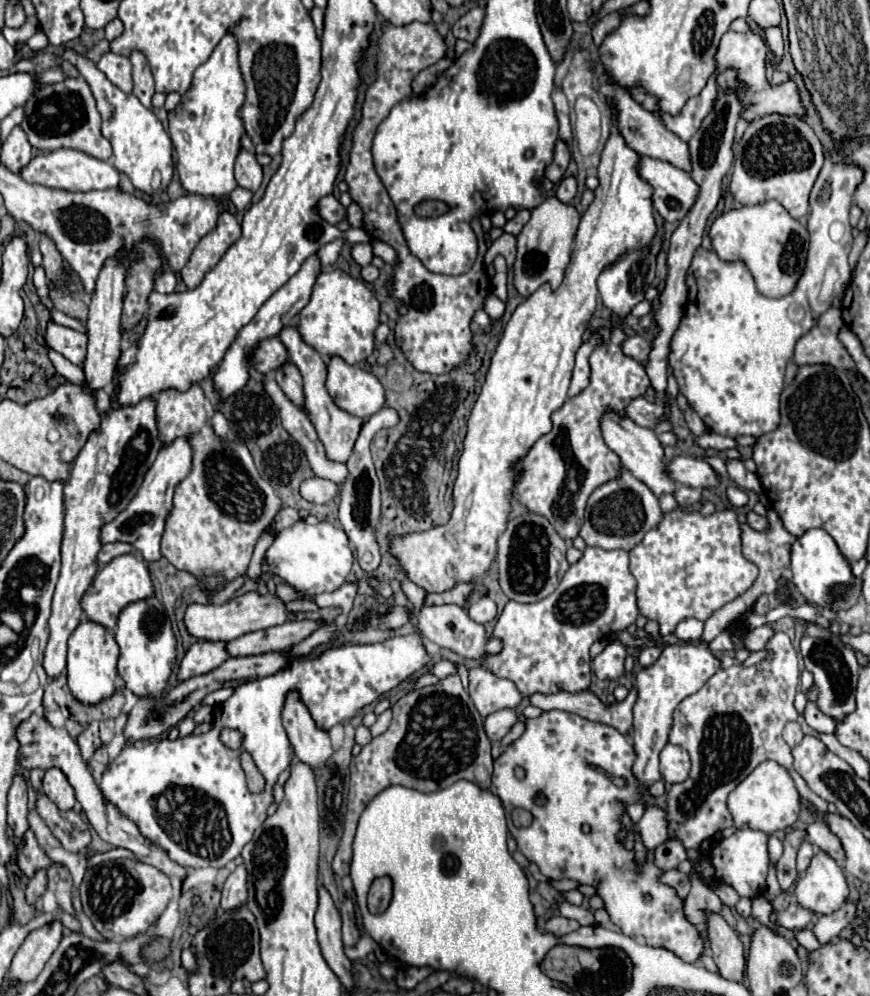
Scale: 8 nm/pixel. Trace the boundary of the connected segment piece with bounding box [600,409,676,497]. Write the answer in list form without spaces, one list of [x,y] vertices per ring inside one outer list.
[[[608,409],[602,415],[600,427],[602,427],[602,437],[604,437],[606,445],[620,457],[622,465],[636,479],[640,479],[642,483],[646,483],[656,497],[660,497],[662,493],[674,493],[676,483],[674,481],[668,481],[668,477],[664,477],[664,451],[662,451],[662,443],[658,441],[656,433],[652,429],[644,429],[644,427],[636,425],[632,419],[622,417],[614,409]]]

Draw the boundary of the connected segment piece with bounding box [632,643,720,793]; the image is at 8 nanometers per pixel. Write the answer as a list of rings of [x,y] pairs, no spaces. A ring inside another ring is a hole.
[[[706,643],[700,645],[670,645],[662,651],[658,661],[646,669],[642,669],[636,677],[638,701],[634,705],[634,751],[636,759],[632,765],[632,773],[640,785],[640,791],[646,793],[646,787],[660,779],[658,771],[658,755],[668,743],[668,735],[672,729],[672,713],[686,697],[694,695],[704,683],[718,671],[720,661],[714,659]]]

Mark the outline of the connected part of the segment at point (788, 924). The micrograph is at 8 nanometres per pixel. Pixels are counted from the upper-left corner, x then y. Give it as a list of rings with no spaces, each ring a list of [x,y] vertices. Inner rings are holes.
[[[792,901],[788,909],[776,913],[776,925],[786,927],[790,931],[798,931],[798,929],[808,927],[808,923],[812,919],[814,919],[814,913],[808,913],[808,909],[802,909],[800,905],[796,905],[796,901]]]

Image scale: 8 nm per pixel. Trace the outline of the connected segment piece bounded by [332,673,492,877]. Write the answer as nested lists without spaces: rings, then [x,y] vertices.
[[[458,673],[444,677],[436,685],[410,691],[392,707],[392,711],[394,719],[388,731],[364,745],[360,755],[350,763],[350,793],[344,835],[332,863],[334,873],[340,877],[350,873],[352,841],[360,813],[386,787],[402,785],[422,793],[432,793],[450,787],[460,779],[466,779],[482,789],[490,789],[490,741],[484,733],[482,717],[474,707],[468,691],[462,687]]]

